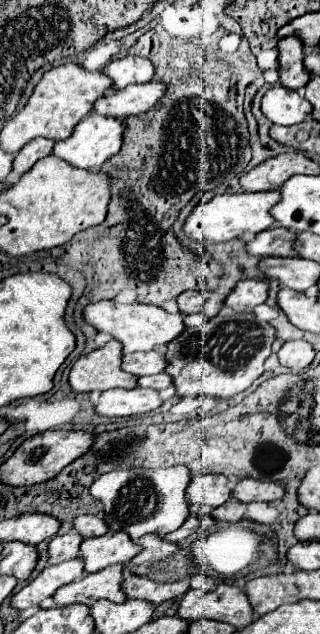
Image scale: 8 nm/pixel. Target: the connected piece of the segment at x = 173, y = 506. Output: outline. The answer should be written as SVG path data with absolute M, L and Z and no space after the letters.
M184 466L112 470L92 482L90 494L104 504L104 522L110 530L124 530L132 540L138 540L144 534L166 536L168 532L180 528L190 514L190 506L184 502L184 488L190 478L192 474Z

